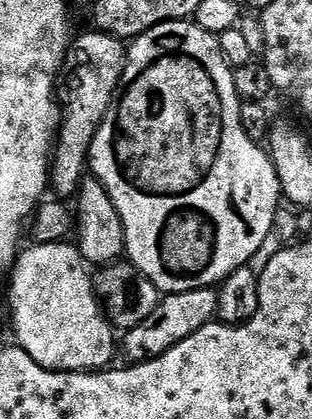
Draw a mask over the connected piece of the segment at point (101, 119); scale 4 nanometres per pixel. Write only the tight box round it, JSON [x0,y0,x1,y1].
[51,29,127,195]

